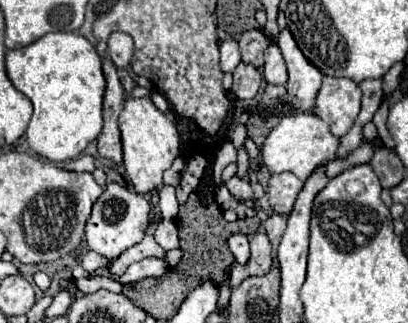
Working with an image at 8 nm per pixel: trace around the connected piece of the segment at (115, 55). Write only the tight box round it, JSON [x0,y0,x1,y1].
[107,32,133,68]

